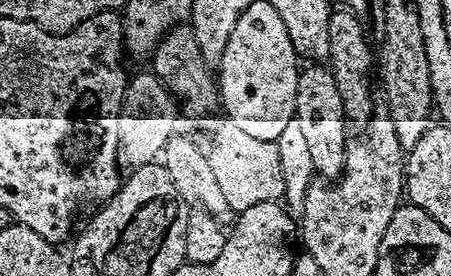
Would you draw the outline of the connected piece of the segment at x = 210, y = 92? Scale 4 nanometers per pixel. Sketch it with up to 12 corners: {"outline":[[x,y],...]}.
{"outline":[[177,24],[150,55],[151,73],[188,114],[221,105],[194,32]]}

